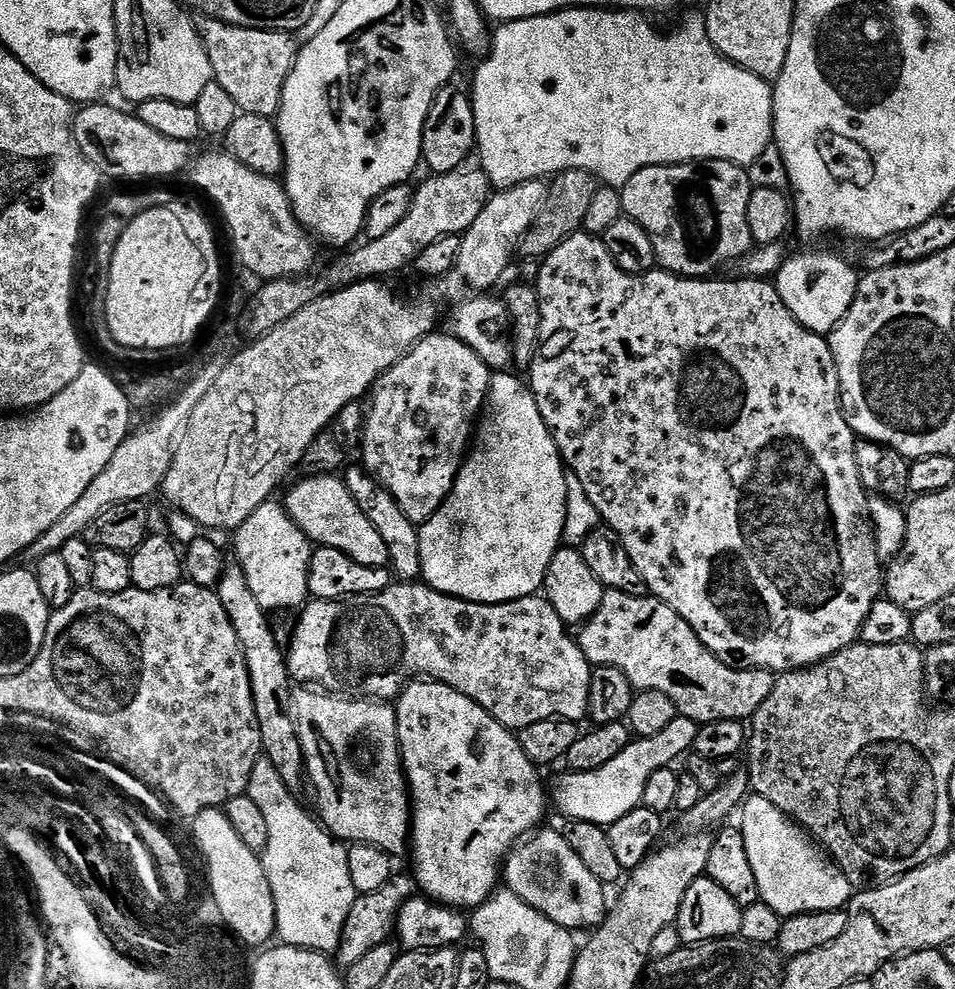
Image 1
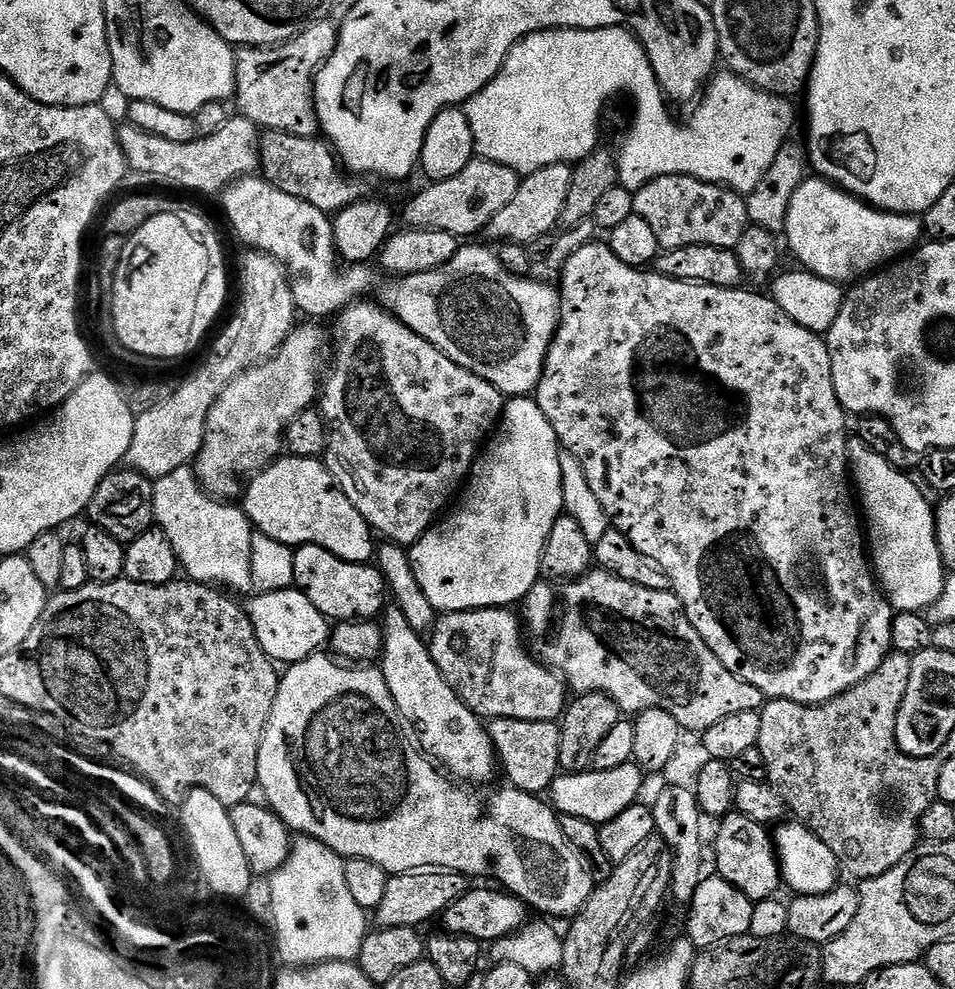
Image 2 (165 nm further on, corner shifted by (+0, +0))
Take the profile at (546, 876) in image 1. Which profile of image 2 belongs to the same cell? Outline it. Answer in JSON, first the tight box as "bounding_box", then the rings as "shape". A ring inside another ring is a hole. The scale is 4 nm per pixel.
{"bounding_box":[256,654,595,920],"shape":[[[317,654],[297,664],[287,665],[280,677],[278,698],[274,698],[274,708],[270,710],[262,746],[258,750],[256,779],[258,787],[264,791],[267,807],[293,833],[312,836],[347,859],[366,858],[366,862],[382,866],[386,873],[443,870],[475,878],[484,872],[479,858],[472,853],[476,844],[472,837],[476,832],[475,816],[476,812],[483,810],[484,804],[492,804],[488,808],[488,820],[492,824],[500,824],[500,832],[492,836],[492,848],[501,856],[496,864],[497,874],[508,880],[512,872],[516,872],[512,880],[516,887],[513,888],[515,895],[531,907],[533,904],[542,914],[566,920],[579,913],[589,900],[595,884],[566,843],[560,829],[560,816],[551,803],[544,801],[543,804],[539,795],[511,786],[480,786],[469,790],[441,771],[425,753],[418,750],[415,743],[404,741],[400,733],[402,717],[396,710],[390,686],[386,686],[386,678],[379,667],[345,666],[331,655],[324,655]]]}

